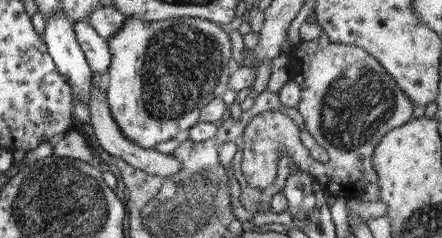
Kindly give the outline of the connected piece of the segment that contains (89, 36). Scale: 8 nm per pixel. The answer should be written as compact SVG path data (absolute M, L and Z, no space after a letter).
M72 21L71 23L77 44L83 51L90 69L92 72L105 76L110 61L107 41L99 36L87 21Z

